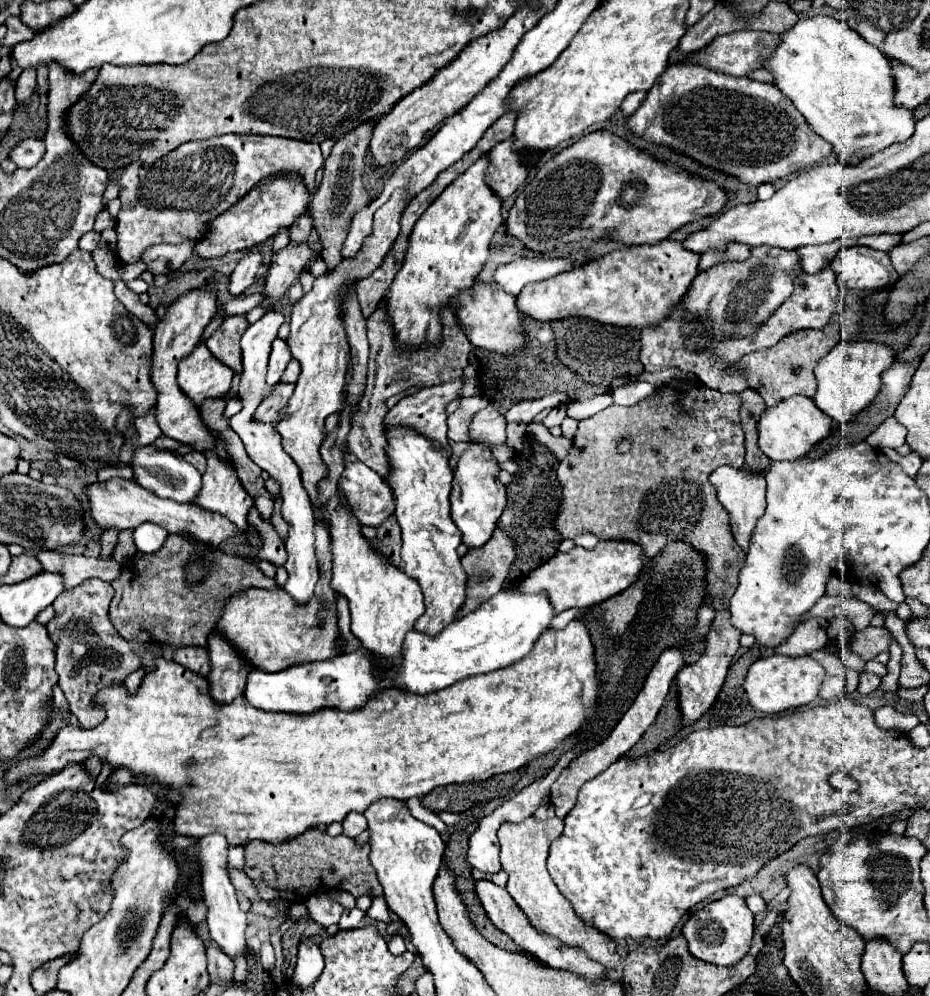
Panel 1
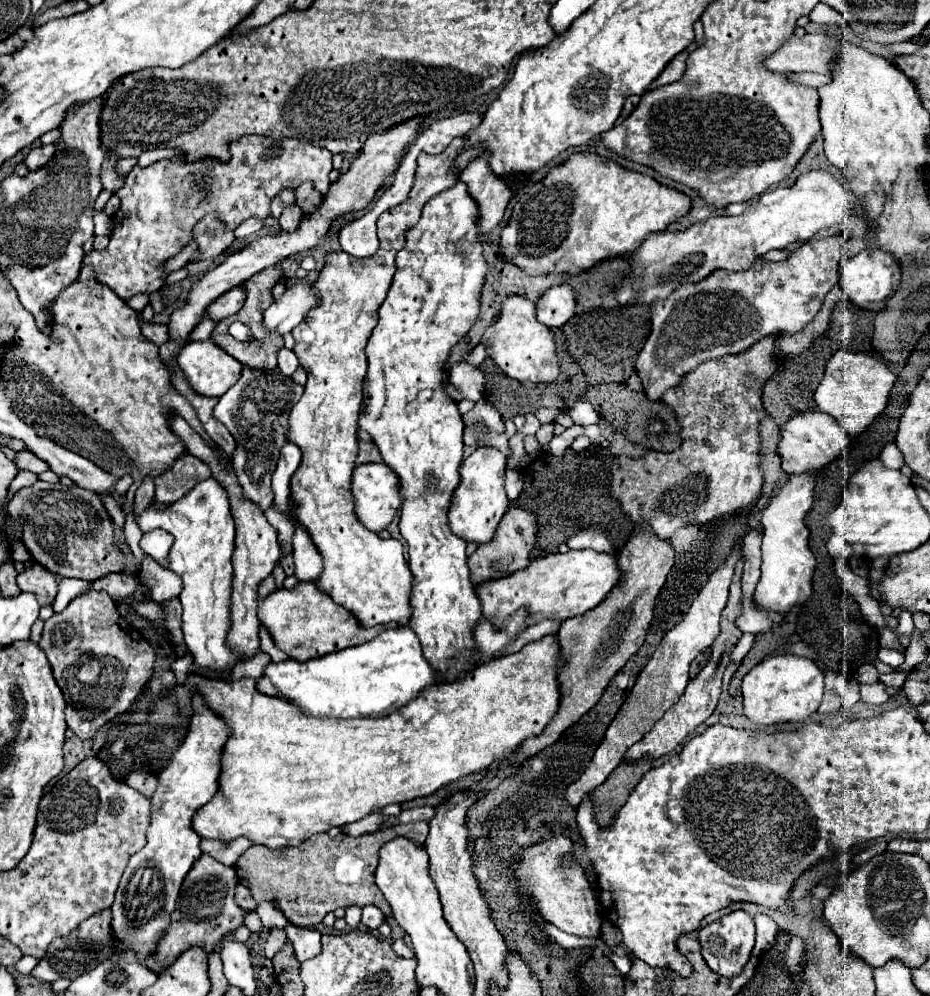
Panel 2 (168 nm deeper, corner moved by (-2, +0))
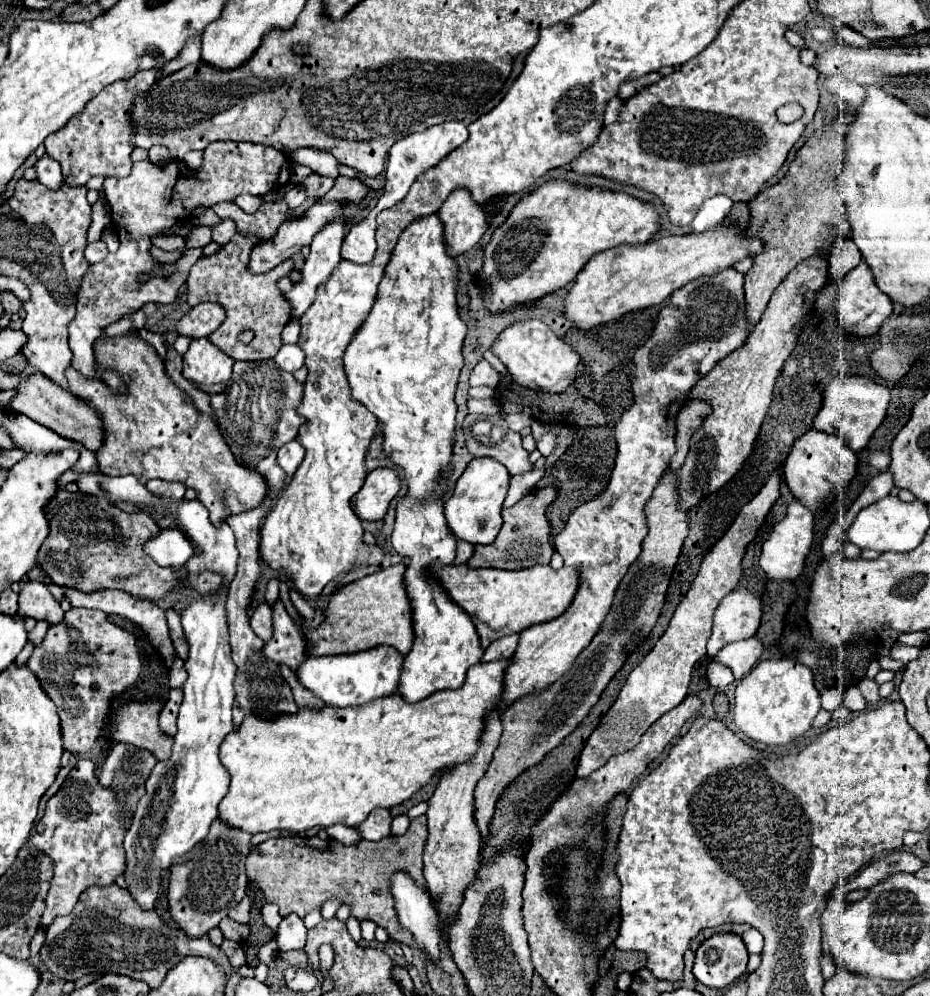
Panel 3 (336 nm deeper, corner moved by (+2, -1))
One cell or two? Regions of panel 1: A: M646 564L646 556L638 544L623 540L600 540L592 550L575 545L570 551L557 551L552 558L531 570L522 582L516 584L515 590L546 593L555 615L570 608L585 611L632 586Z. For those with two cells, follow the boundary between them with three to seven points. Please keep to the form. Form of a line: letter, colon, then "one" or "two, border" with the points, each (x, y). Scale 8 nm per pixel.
A: one

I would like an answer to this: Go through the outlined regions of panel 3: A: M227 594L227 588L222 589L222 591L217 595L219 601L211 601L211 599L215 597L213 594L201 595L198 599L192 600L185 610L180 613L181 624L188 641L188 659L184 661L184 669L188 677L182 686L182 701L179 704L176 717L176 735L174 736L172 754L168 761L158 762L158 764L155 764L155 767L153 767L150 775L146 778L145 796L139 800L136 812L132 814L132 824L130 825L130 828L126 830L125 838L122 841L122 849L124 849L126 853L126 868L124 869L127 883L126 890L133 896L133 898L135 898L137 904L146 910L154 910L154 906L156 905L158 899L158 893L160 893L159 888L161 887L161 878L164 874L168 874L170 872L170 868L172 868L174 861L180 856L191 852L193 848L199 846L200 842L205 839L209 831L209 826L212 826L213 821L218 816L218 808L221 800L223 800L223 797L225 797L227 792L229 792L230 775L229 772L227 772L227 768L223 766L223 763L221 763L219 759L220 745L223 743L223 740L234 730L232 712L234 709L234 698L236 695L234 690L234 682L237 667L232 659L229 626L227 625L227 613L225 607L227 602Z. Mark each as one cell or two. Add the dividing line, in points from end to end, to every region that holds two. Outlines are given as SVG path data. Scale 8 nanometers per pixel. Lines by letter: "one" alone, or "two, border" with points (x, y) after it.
A: one

